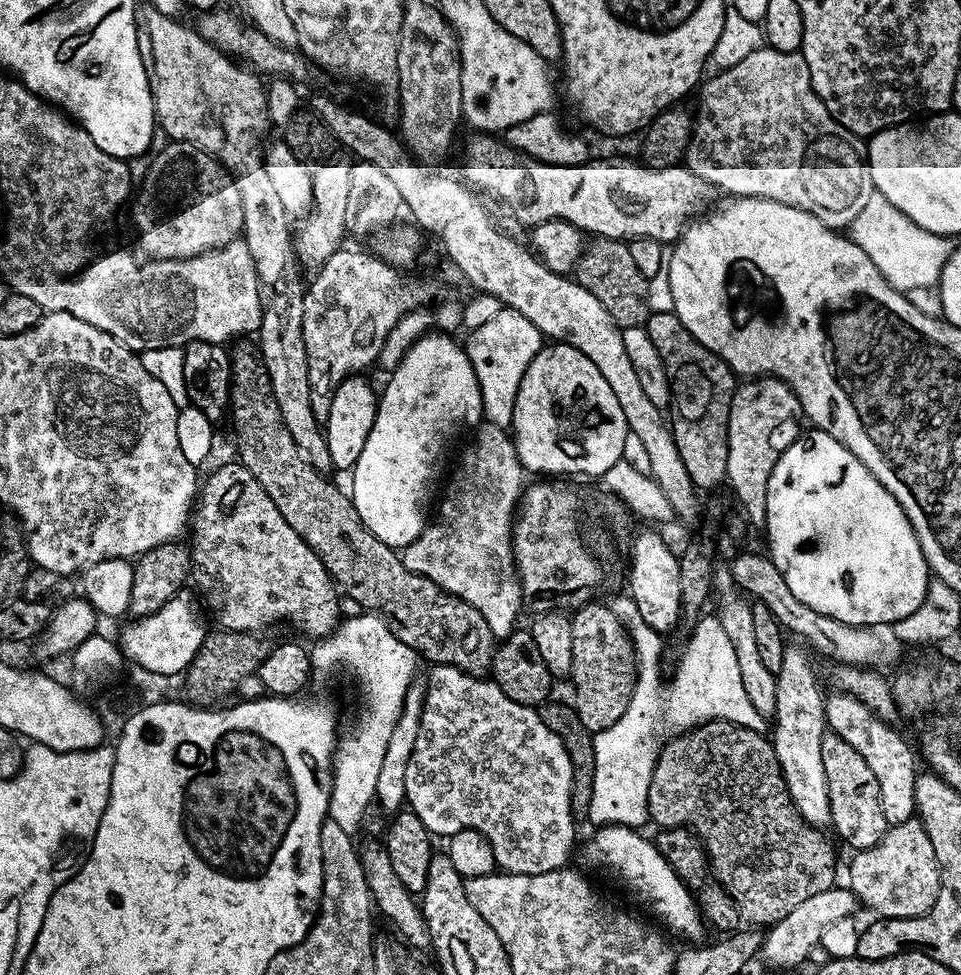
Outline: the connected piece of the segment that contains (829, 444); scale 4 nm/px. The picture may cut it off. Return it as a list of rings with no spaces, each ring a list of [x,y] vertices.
[[[805,431],[797,436],[795,442],[788,445],[787,450],[778,458],[768,479],[766,522],[764,523],[766,533],[768,532],[767,551],[772,557],[774,566],[778,566],[782,578],[786,578],[786,586],[790,586],[790,594],[794,594],[798,602],[810,606],[810,610],[818,610],[818,614],[826,614],[838,622],[857,626],[884,626],[880,624],[891,626],[896,621],[914,614],[914,610],[918,610],[918,606],[922,606],[922,602],[928,597],[930,569],[916,537],[916,531],[912,528],[912,523],[908,520],[902,506],[894,498],[894,494],[890,494],[890,490],[886,490],[886,486],[882,486],[882,482],[878,482],[878,478],[874,478],[874,474],[870,474],[870,470],[866,470],[866,466],[862,466],[862,462],[858,462],[858,458],[854,458],[854,454],[846,450],[846,446],[842,446],[842,442],[835,440],[828,432],[811,431]]]

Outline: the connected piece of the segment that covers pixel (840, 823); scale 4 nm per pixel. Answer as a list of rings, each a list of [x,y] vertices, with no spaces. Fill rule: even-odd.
[[[828,730],[822,738],[822,770],[826,770],[826,786],[830,794],[831,827],[836,828],[837,834],[856,852],[878,846],[890,826],[886,814],[882,814],[878,778],[874,778],[874,770],[870,770],[866,758],[858,754],[850,742]]]

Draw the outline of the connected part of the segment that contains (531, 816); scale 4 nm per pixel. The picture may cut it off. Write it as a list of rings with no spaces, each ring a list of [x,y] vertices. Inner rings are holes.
[[[445,664],[435,665],[431,670],[433,671],[432,688],[430,684],[426,692],[424,717],[420,723],[416,752],[410,758],[410,766],[406,766],[404,798],[407,807],[414,814],[418,814],[418,818],[422,818],[422,826],[426,826],[426,830],[432,833],[433,837],[451,838],[454,834],[465,832],[468,828],[483,834],[492,847],[492,853],[499,869],[533,876],[565,867],[569,863],[568,855],[572,852],[572,843],[576,840],[577,821],[572,815],[572,767],[570,758],[566,754],[566,746],[562,746],[558,734],[554,734],[554,730],[550,730],[550,726],[546,726],[546,722],[542,722],[536,708],[528,708],[524,704],[514,702],[491,679],[471,676],[454,666]]]

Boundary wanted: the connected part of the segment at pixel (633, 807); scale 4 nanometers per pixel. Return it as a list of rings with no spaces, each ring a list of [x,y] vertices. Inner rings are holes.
[[[701,615],[696,629],[692,632],[692,638],[684,648],[680,656],[680,665],[672,676],[668,688],[660,677],[660,648],[656,644],[639,645],[638,667],[636,669],[636,685],[630,698],[630,706],[626,706],[626,714],[614,722],[606,730],[595,733],[594,754],[596,765],[594,766],[594,798],[590,798],[587,819],[593,820],[593,825],[607,826],[618,824],[626,828],[639,829],[640,824],[648,824],[648,791],[654,774],[656,759],[660,756],[661,742],[667,742],[673,736],[686,732],[710,720],[728,720],[732,724],[740,724],[743,728],[749,728],[758,733],[765,731],[766,717],[754,710],[754,702],[746,698],[746,686],[742,686],[742,670],[738,670],[738,657],[734,654],[734,646],[728,644],[726,630],[716,621],[715,615]]]

